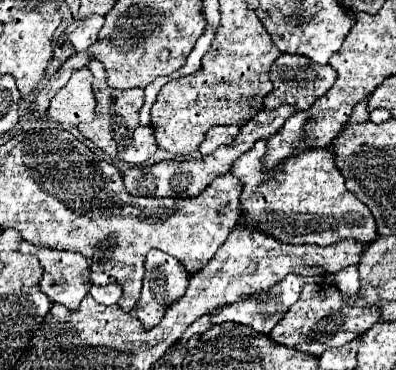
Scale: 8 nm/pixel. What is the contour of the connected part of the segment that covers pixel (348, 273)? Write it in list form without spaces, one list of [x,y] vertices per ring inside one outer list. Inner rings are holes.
[[[346,266],[346,270],[340,270],[340,274],[334,276],[336,286],[340,290],[340,294],[344,296],[346,304],[352,306],[354,300],[358,298],[360,292],[360,276],[358,276],[358,268],[356,266]]]

